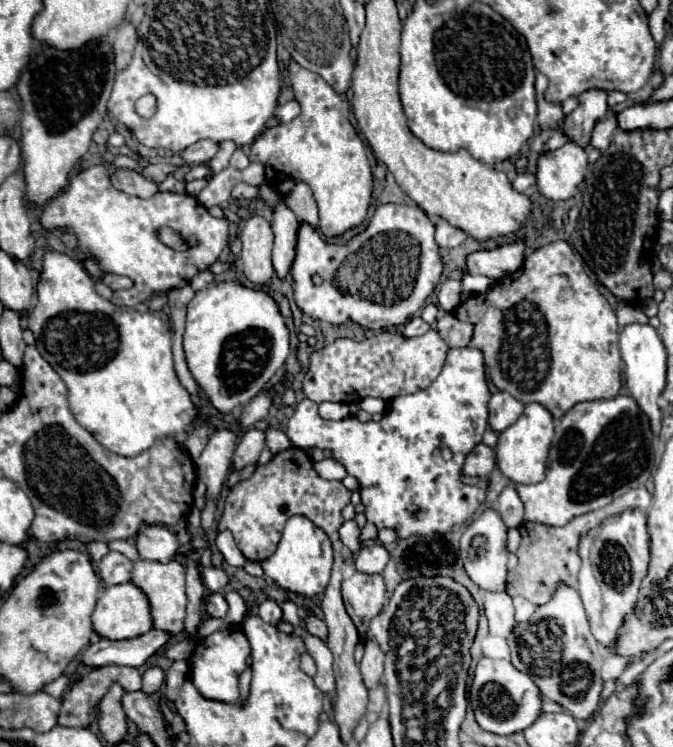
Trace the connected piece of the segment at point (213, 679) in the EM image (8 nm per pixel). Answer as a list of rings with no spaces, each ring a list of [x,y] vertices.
[[[227,628],[203,638],[191,658],[191,680],[199,694],[207,700],[235,704],[239,700],[239,674],[247,668],[249,652],[251,648],[241,628]]]

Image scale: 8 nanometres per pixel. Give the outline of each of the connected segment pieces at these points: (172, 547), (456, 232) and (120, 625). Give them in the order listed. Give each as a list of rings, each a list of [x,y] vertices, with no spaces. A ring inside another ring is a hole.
[[[143,526],[137,534],[137,550],[143,560],[167,564],[179,554],[179,540],[165,526]]]
[[[439,218],[439,222],[435,224],[435,240],[441,248],[455,248],[459,246],[463,240],[467,238],[467,234],[455,226],[451,226],[445,218]]]
[[[131,582],[105,588],[101,598],[97,600],[97,608],[91,614],[91,620],[93,620],[93,630],[99,636],[109,638],[109,640],[137,638],[137,636],[141,636],[141,634],[145,634],[145,632],[149,632],[153,628],[151,626],[151,612],[149,612],[147,596]]]

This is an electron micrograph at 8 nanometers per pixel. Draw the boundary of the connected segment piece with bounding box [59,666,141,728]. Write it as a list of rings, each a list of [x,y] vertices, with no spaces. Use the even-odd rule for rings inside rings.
[[[95,668],[79,682],[75,682],[63,696],[59,710],[59,726],[87,728],[95,720],[95,706],[109,692],[113,682],[117,682],[125,692],[141,690],[141,674],[137,668]]]

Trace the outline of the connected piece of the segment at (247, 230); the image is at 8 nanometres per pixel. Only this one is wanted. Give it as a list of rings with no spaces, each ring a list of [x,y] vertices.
[[[251,216],[241,232],[241,260],[245,276],[255,284],[267,284],[275,270],[271,264],[271,248],[273,248],[273,232],[271,224],[263,216]]]

